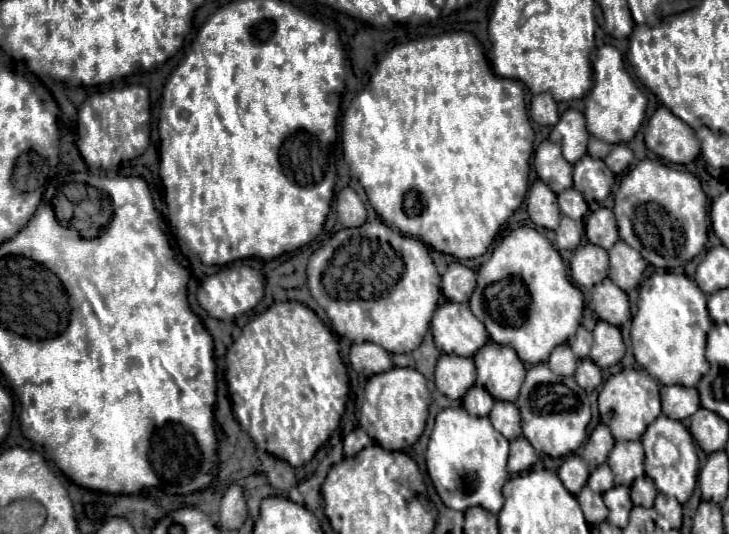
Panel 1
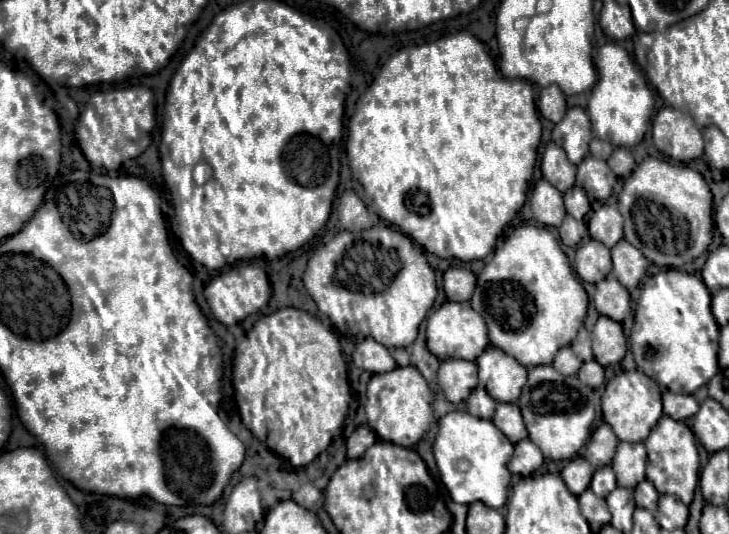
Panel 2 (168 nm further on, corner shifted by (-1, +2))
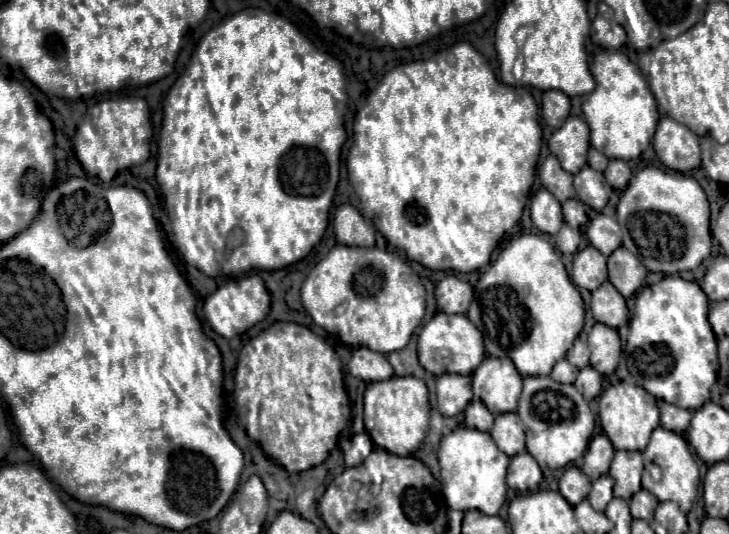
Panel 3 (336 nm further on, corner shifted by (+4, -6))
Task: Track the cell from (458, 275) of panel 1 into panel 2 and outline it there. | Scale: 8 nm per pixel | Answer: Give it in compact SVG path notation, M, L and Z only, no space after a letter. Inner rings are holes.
M449 267L443 273L443 289L449 301L469 301L475 287L475 275L463 267Z

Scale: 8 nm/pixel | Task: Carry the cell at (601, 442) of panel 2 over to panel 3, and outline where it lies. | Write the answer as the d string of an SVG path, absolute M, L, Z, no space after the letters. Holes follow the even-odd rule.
M605 434L595 435L588 445L588 451L584 454L584 464L581 469L590 479L598 479L600 475L608 473L612 455L614 447L610 439Z

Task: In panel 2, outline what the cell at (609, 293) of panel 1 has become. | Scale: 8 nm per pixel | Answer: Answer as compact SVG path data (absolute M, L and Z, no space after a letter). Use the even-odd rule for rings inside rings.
M607 275L601 283L597 283L593 303L601 315L613 321L623 321L631 313L629 291L615 279L615 275Z

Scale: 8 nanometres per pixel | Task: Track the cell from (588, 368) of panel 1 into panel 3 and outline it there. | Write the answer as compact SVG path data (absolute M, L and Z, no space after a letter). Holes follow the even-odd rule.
M584 367L584 369L580 369L578 379L574 381L574 387L590 401L590 399L598 397L602 391L602 375L598 371L594 371L592 367Z

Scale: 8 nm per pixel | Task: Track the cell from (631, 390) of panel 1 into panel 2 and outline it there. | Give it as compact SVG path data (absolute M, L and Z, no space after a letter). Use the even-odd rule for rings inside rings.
M621 371L619 375L615 375L605 387L601 405L603 405L603 419L613 427L617 439L627 443L645 441L649 431L655 427L657 419L661 419L663 415L661 389L653 379L649 379L641 371Z

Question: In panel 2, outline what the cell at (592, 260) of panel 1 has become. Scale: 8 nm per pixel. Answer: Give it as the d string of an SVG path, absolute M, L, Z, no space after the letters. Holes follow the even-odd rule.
M595 239L583 243L577 249L575 259L575 271L577 275L587 283L599 283L611 273L611 253L603 243L597 243Z

